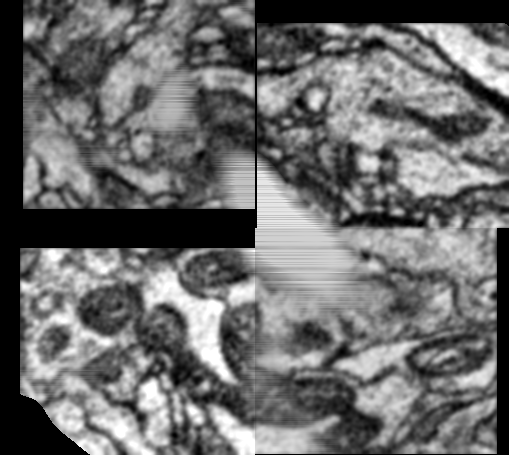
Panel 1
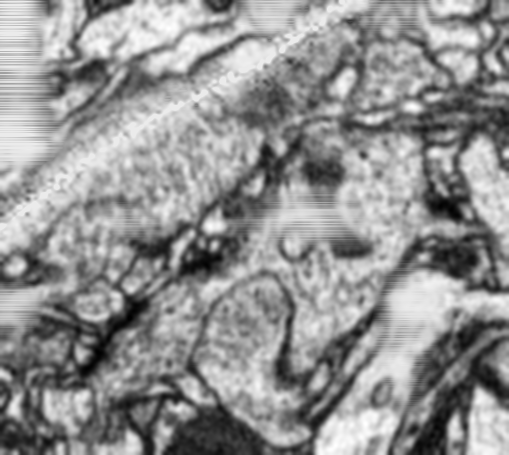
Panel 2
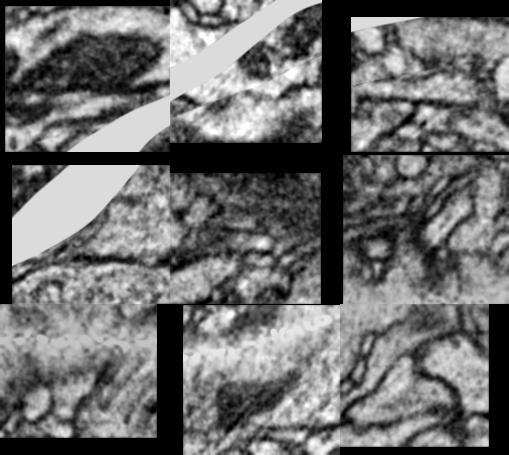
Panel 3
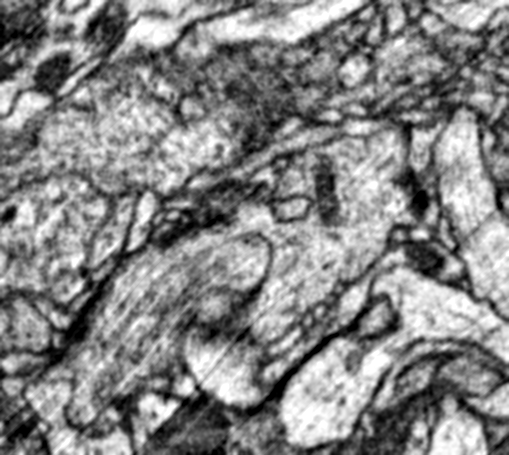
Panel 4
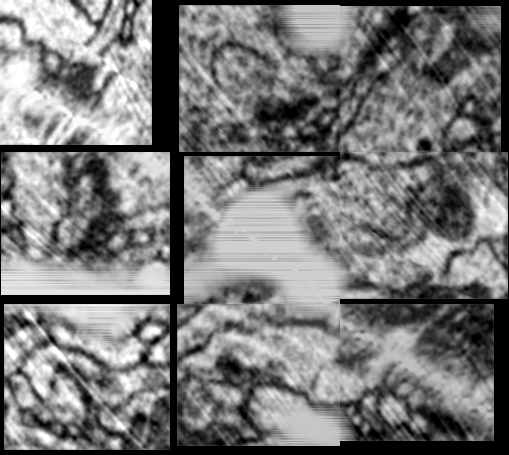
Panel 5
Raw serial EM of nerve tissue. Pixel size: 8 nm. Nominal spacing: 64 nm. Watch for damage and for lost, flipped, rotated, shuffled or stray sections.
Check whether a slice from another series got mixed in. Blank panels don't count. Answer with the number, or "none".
none

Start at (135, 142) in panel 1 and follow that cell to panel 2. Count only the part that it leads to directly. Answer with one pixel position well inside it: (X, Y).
(343, 84)

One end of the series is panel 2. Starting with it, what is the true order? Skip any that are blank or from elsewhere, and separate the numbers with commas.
2, 4, 5, 3, 1

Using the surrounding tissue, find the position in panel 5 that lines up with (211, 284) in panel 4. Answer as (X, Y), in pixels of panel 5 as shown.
(272, 51)

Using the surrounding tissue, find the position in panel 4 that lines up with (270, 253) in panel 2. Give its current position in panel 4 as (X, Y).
(254, 219)

